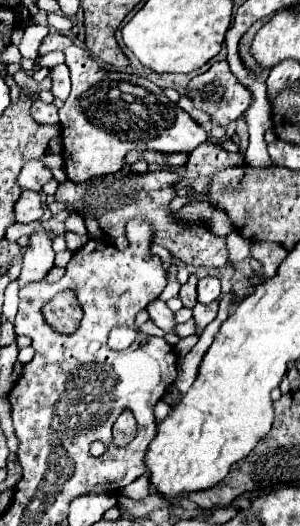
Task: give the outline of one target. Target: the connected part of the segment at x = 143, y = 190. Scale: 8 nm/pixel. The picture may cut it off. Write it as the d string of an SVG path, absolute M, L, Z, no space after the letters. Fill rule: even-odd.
M120 170L118 174L108 174L90 182L62 182L56 190L56 200L62 202L70 212L76 212L80 216L92 216L98 220L100 228L114 238L114 246L118 250L126 250L130 246L126 238L126 222L134 218L142 218L150 222L154 228L152 242L168 248L174 256L178 256L186 264L194 266L224 266L226 264L226 238L218 238L210 234L204 226L186 226L178 224L170 214L168 208L170 200L174 198L172 184L178 182L180 176L160 170L160 172L146 172L146 174L134 174L130 170Z

